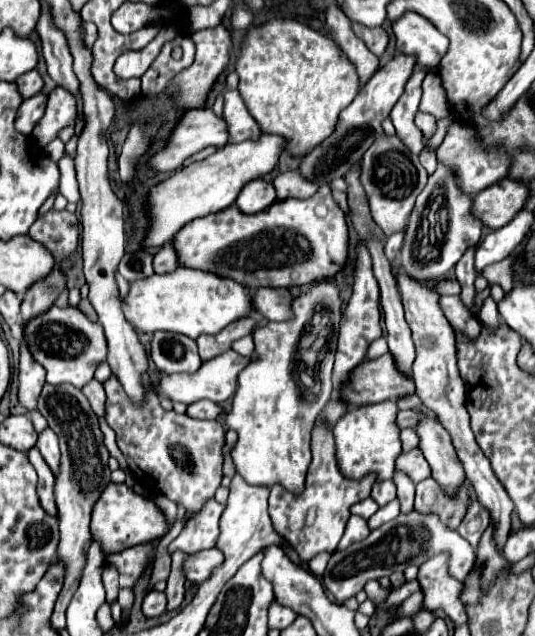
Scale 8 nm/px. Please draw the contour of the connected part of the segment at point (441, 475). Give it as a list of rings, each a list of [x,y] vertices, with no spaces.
[[[425,417],[425,423],[415,431],[419,435],[419,449],[431,465],[431,477],[443,487],[445,495],[455,497],[465,483],[465,471],[453,449],[449,433],[441,423],[429,417]]]

